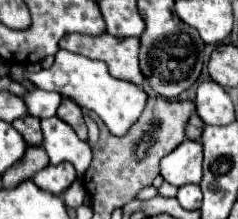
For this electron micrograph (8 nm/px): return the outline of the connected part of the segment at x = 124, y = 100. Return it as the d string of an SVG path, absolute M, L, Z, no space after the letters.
M58 50L56 60L48 70L40 70L34 76L30 76L30 70L24 72L24 80L32 82L40 90L52 90L72 98L84 112L96 112L114 136L124 136L124 132L128 132L128 128L140 118L148 100L146 92L140 86L112 78L102 62L80 54L70 54L66 50Z

